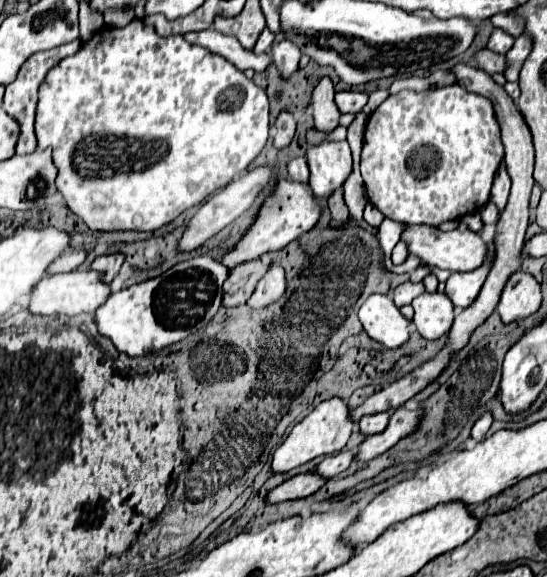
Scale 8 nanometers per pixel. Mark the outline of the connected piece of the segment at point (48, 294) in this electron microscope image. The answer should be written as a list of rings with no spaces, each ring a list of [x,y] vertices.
[[[74,269],[70,273],[58,273],[58,275],[50,275],[44,277],[34,293],[32,293],[32,301],[30,301],[30,311],[36,315],[80,315],[80,313],[94,313],[100,305],[104,305],[108,301],[108,297],[112,295],[112,285],[104,283],[104,273],[92,271],[92,269]]]

